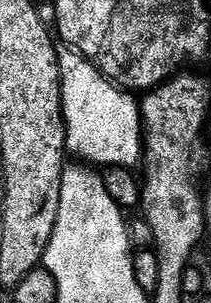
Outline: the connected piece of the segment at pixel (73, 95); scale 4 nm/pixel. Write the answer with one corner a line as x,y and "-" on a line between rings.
65,50
61,57
61,111
65,113
65,147
70,153
82,156
90,165
111,168
136,169
143,160
143,125
141,105
136,95
122,90
108,76
101,75
100,68
85,59
76,50

